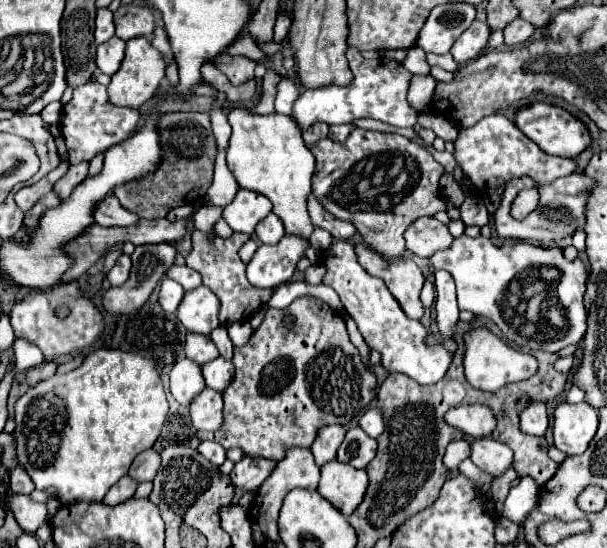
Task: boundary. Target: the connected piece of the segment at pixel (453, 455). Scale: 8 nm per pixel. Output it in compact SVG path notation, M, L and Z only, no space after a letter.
M456 440L456 442L450 442L448 448L446 448L446 454L444 454L444 466L448 470L456 470L456 466L468 458L470 454L470 444L468 440Z

